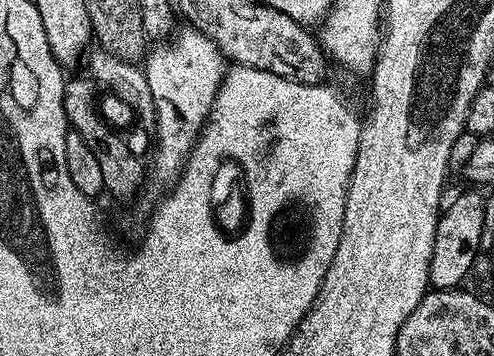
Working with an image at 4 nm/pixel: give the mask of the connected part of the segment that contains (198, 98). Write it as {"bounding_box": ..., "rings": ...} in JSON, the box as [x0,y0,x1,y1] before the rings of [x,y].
{"bounding_box":[145,26,229,181],"rings":[[[190,26],[180,27],[170,39],[160,44],[163,44],[160,48],[152,47],[146,53],[145,71],[155,99],[153,131],[159,135],[159,141],[155,144],[155,176],[159,180],[169,179],[170,181],[183,171],[187,157],[194,150],[195,142],[199,139],[199,133],[202,132],[203,125],[207,122],[207,115],[211,113],[211,107],[217,98],[223,75],[227,73],[229,64],[222,50],[206,34]]]}

